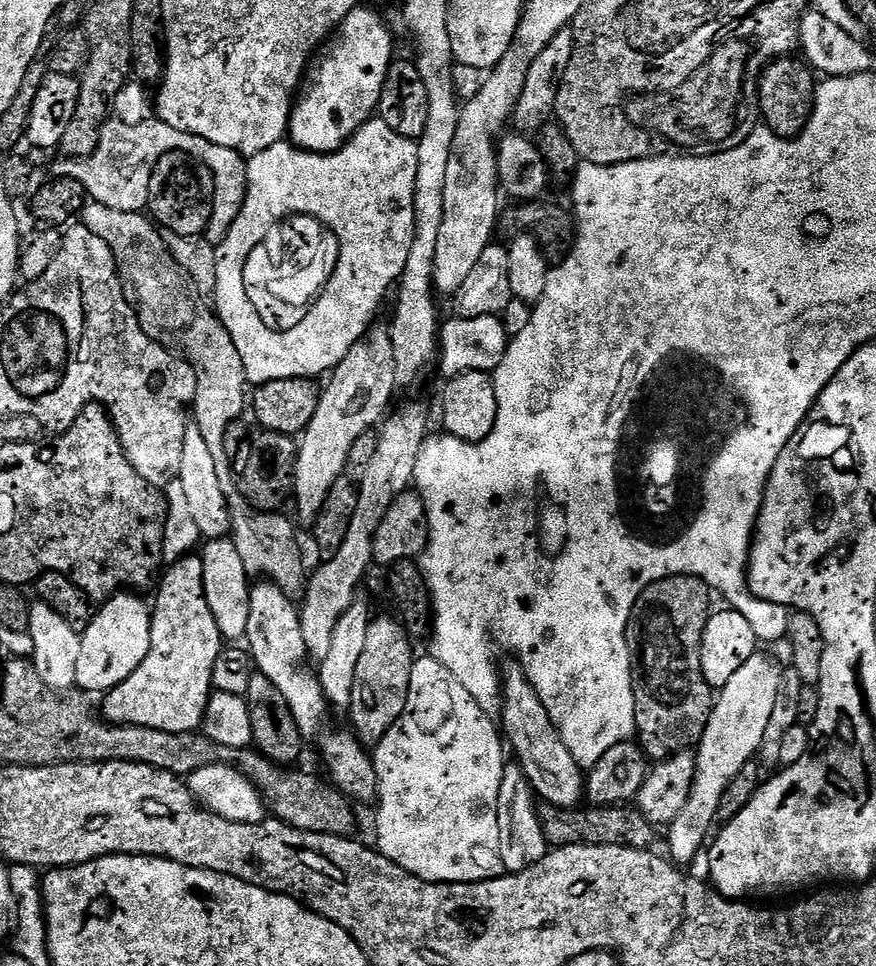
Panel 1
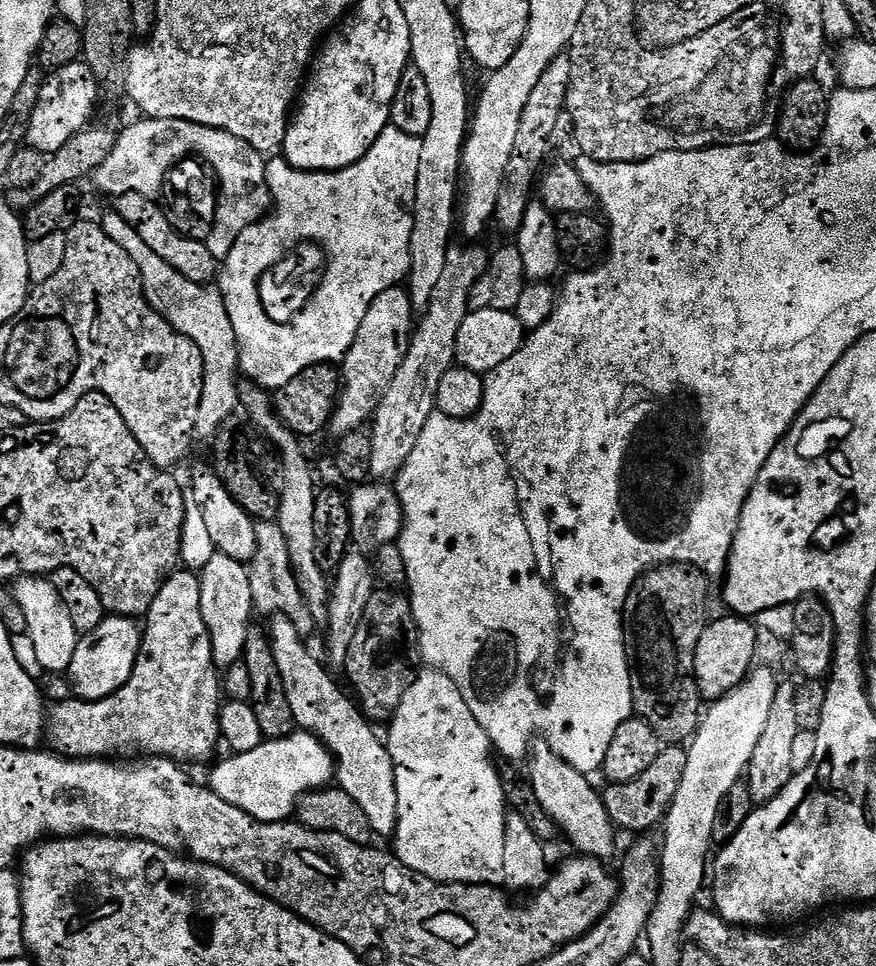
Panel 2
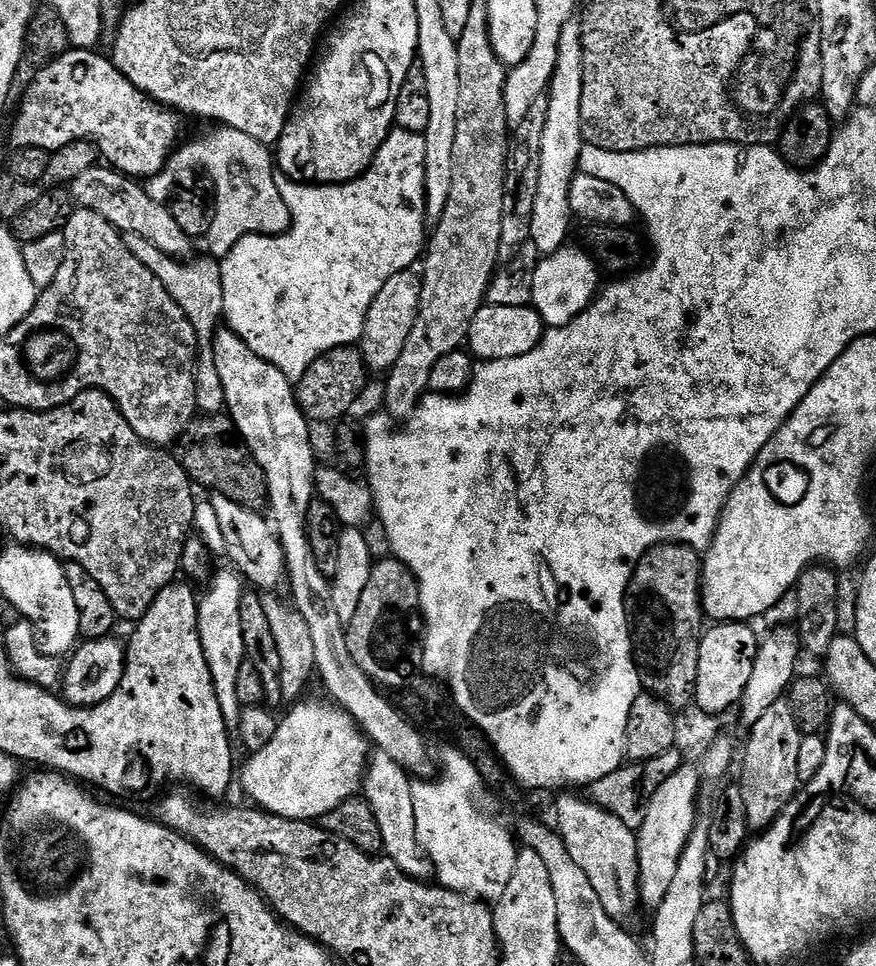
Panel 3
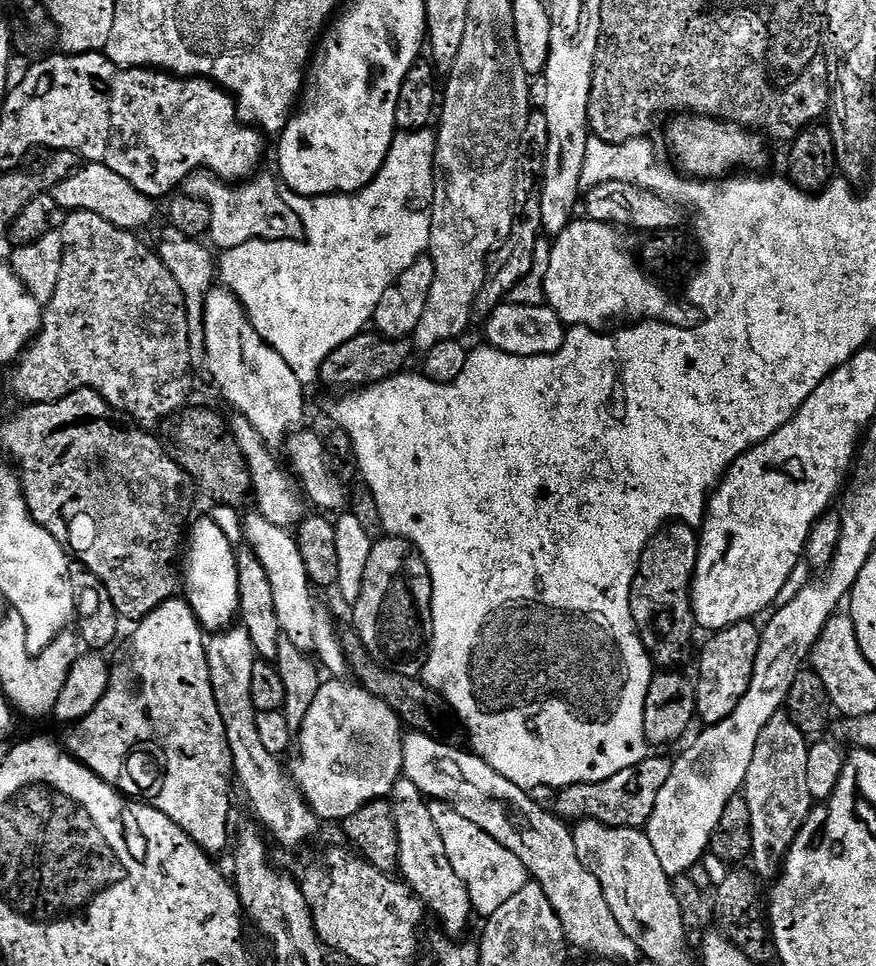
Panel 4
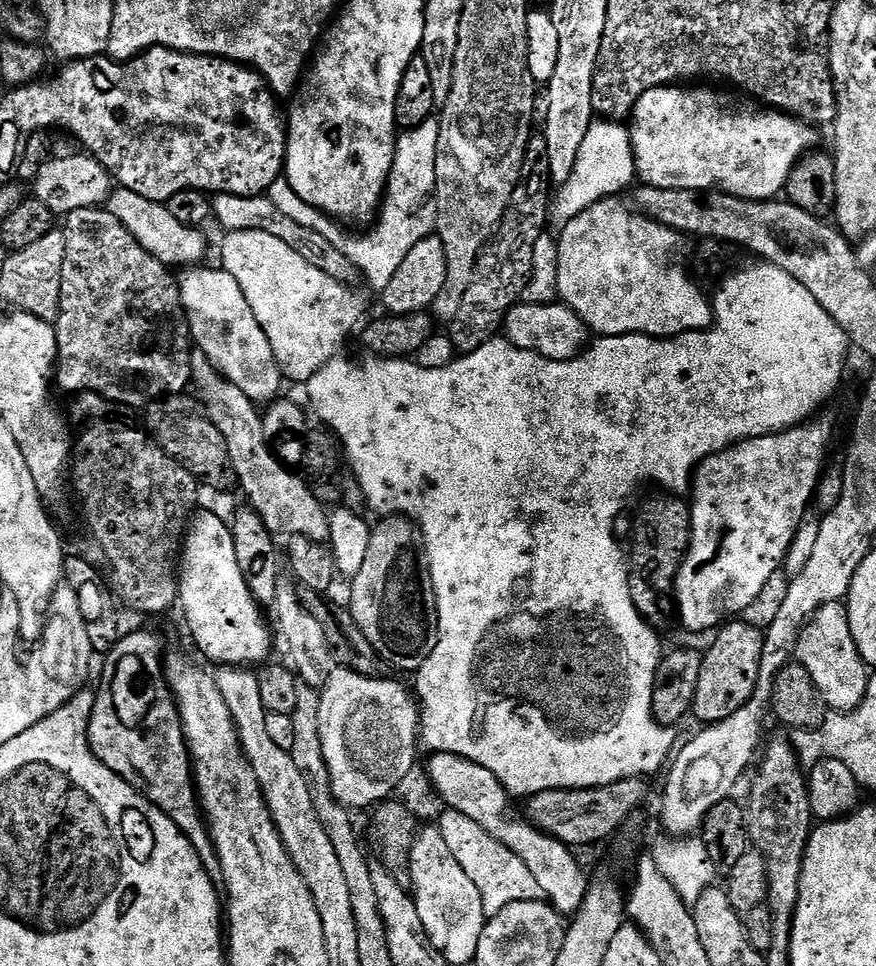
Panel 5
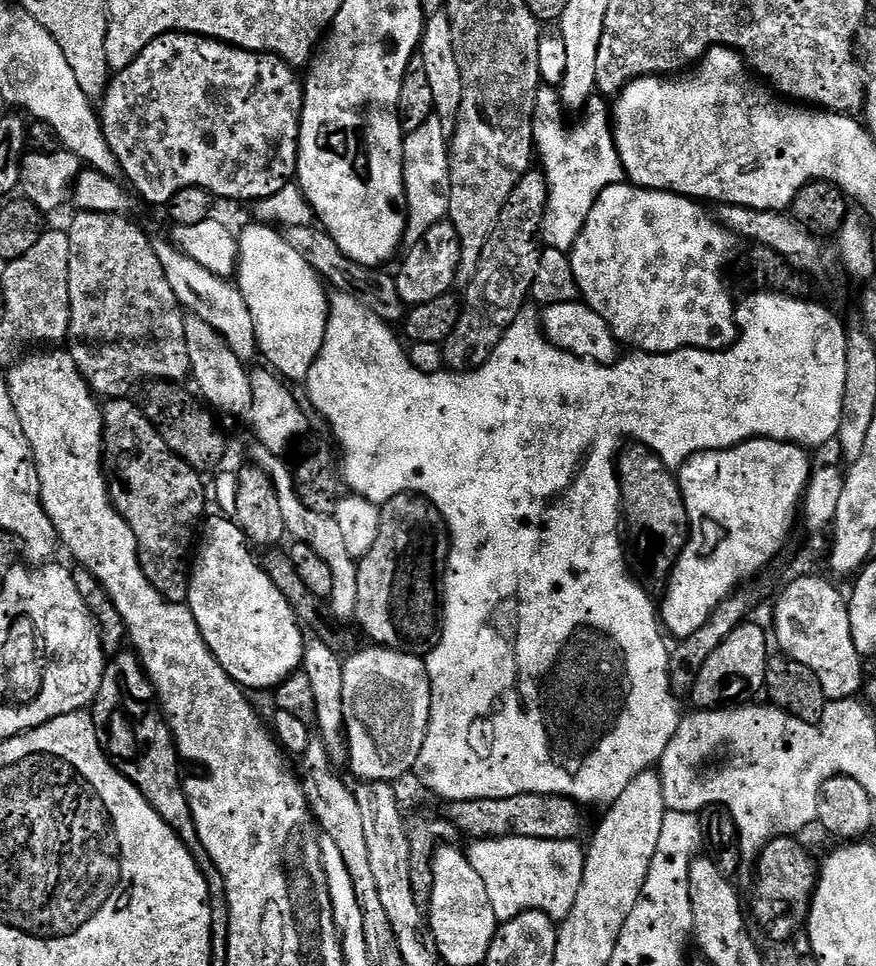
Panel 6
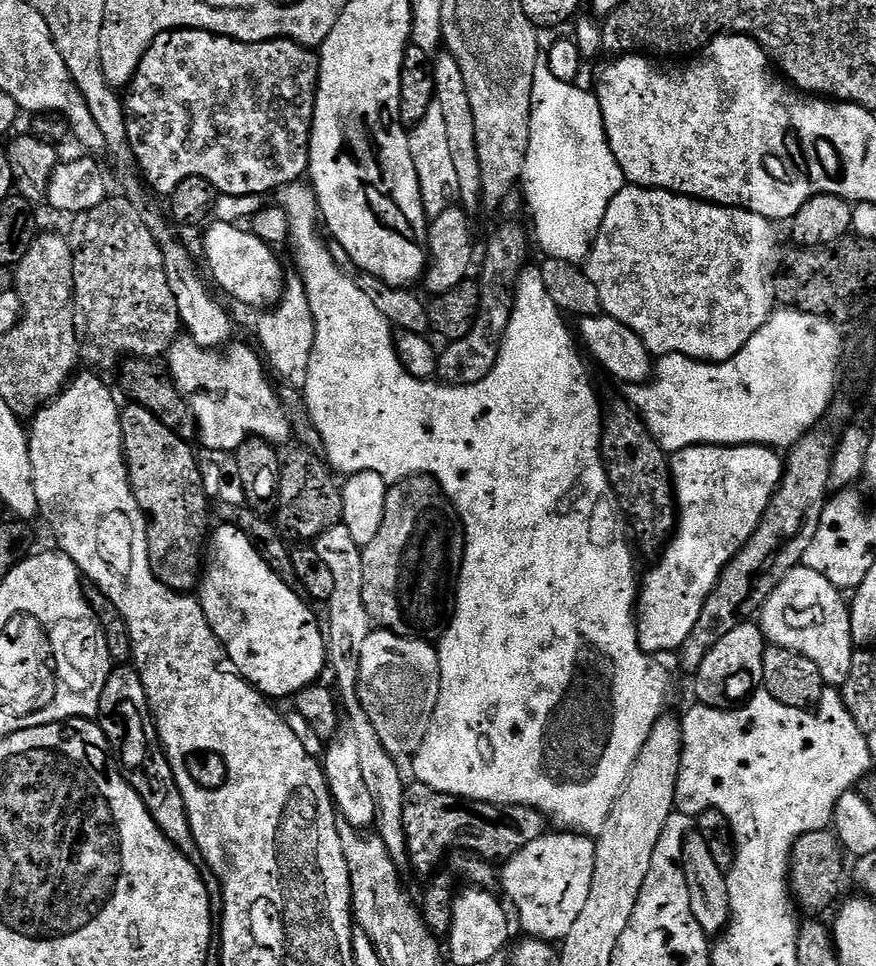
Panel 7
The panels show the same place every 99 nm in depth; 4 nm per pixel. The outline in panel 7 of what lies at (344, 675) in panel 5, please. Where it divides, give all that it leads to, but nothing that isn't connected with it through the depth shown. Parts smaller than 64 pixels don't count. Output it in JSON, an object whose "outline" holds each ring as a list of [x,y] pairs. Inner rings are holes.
{"outline":[[[373,630],[362,642],[356,697],[385,750],[397,758],[411,758],[422,746],[440,693],[440,654],[429,641]]]}

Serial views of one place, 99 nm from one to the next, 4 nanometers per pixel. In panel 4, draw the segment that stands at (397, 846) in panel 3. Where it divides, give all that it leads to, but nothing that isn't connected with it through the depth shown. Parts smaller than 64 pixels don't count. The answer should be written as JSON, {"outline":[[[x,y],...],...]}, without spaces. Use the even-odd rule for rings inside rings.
{"outline":[[[401,778],[392,785],[390,803],[400,843],[399,871],[404,883],[416,893],[416,897],[424,903],[425,909],[440,919],[441,926],[450,935],[456,936],[452,938],[463,937],[460,935],[467,930],[468,919],[473,919],[474,916],[470,894],[462,878],[454,874],[454,866],[450,866],[446,842],[442,842],[442,834],[438,834],[434,818],[430,818],[429,801],[414,783]]]}

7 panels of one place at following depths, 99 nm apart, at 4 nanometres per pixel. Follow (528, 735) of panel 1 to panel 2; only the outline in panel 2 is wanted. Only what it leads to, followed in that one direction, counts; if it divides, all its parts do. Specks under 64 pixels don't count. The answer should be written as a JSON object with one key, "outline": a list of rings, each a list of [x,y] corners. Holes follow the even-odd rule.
{"outline":[[[540,738],[531,745],[528,764],[530,786],[542,802],[550,818],[554,818],[557,829],[568,835],[568,840],[577,853],[593,858],[605,858],[616,848],[617,829],[604,805],[603,795],[591,784],[589,777],[566,762],[554,751],[547,740]]]}

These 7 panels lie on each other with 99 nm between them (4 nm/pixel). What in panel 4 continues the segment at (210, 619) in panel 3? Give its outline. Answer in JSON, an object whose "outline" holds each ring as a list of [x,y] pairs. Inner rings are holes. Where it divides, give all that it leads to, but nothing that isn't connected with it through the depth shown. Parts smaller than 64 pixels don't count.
{"outline":[[[234,626],[219,633],[215,633],[205,645],[207,650],[207,664],[210,670],[211,688],[214,690],[215,701],[218,703],[219,713],[222,714],[223,724],[227,730],[227,742],[230,746],[232,764],[234,767],[234,776],[244,787],[244,792],[248,795],[248,800],[252,803],[252,808],[256,811],[256,816],[261,820],[263,831],[269,837],[273,836],[278,843],[286,848],[296,848],[299,844],[304,844],[316,831],[322,827],[322,821],[319,816],[312,813],[304,797],[297,794],[291,787],[284,785],[284,776],[286,780],[286,768],[280,765],[281,761],[262,743],[259,737],[256,708],[253,706],[251,691],[251,675],[254,672],[254,666],[257,662],[257,655],[253,650],[253,643],[250,642],[249,635],[246,634],[242,626]]]}

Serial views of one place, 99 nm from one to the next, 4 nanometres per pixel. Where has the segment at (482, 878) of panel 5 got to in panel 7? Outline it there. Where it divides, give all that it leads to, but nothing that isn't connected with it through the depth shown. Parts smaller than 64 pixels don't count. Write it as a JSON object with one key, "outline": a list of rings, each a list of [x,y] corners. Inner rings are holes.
{"outline":[[[556,830],[503,861],[498,872],[499,887],[504,887],[507,903],[516,907],[516,916],[529,937],[562,942],[570,934],[574,921],[586,906],[586,898],[590,898],[595,857],[595,839]]]}

